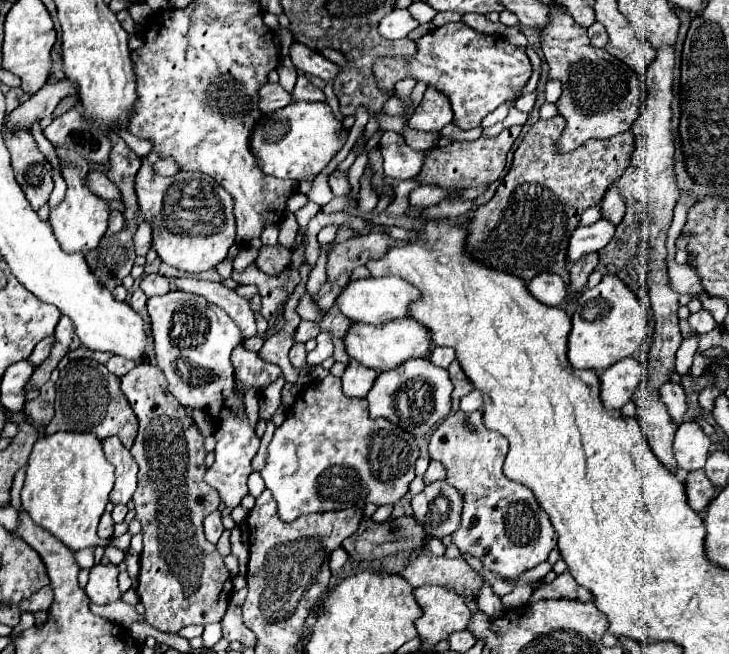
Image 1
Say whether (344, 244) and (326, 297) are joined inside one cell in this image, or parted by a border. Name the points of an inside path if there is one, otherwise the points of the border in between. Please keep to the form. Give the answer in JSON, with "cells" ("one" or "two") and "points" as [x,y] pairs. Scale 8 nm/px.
{"cells":"one","points":[[334,284],[332,294]]}

